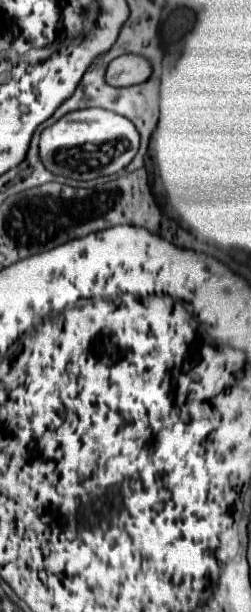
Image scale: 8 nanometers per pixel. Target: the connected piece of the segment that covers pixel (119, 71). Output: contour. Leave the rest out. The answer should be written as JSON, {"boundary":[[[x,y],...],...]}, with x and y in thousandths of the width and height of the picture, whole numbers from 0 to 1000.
{"boundary":[[[494,88],[494,92],[454,95],[430,105],[414,131],[462,144],[534,141],[534,137],[582,134],[598,118],[606,118],[606,111],[598,111],[598,101],[582,95],[534,92],[534,88]]]}

